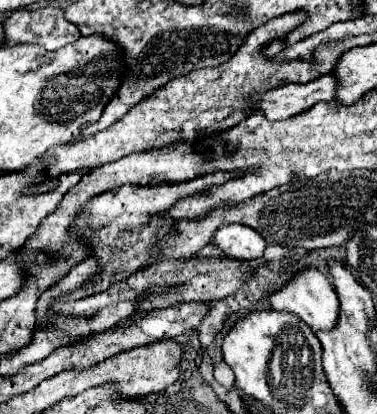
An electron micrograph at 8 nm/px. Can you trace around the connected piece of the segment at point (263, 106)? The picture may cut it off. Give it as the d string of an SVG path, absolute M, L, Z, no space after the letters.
M325 74L307 84L283 84L279 88L249 96L253 108L263 110L267 120L283 120L309 110L317 102L331 102L337 80Z

